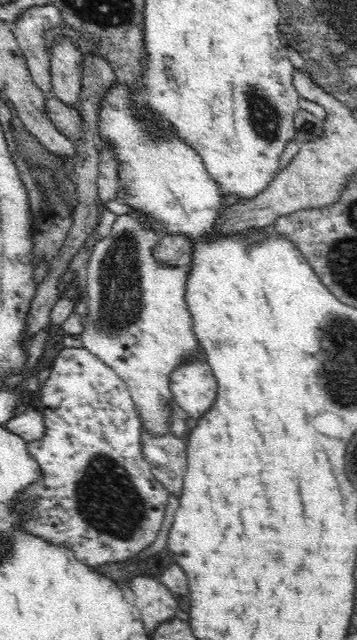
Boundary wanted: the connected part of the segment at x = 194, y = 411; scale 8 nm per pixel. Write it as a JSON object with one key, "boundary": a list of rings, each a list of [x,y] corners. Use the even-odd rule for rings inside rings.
{"boundary":[[[207,362],[181,365],[169,374],[172,399],[188,417],[200,417],[215,404],[216,380]]]}

